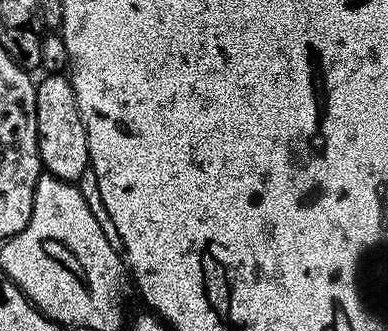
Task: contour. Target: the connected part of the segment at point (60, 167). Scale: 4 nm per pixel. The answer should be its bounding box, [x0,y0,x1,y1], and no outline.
[35,74,90,183]

